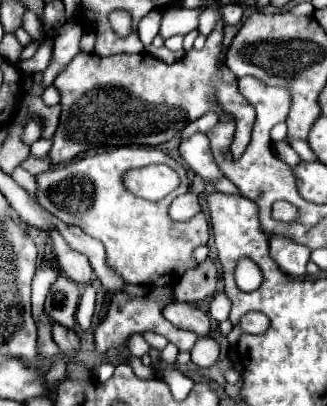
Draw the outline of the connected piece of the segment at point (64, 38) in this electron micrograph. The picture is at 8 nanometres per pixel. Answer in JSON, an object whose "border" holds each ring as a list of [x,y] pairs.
{"border":[[[66,22],[58,36],[54,38],[54,52],[52,52],[52,58],[50,58],[50,64],[48,68],[42,72],[42,80],[44,80],[44,86],[52,86],[56,76],[72,62],[72,58],[80,52],[80,38],[84,34],[84,28],[82,24],[78,22]]]}

